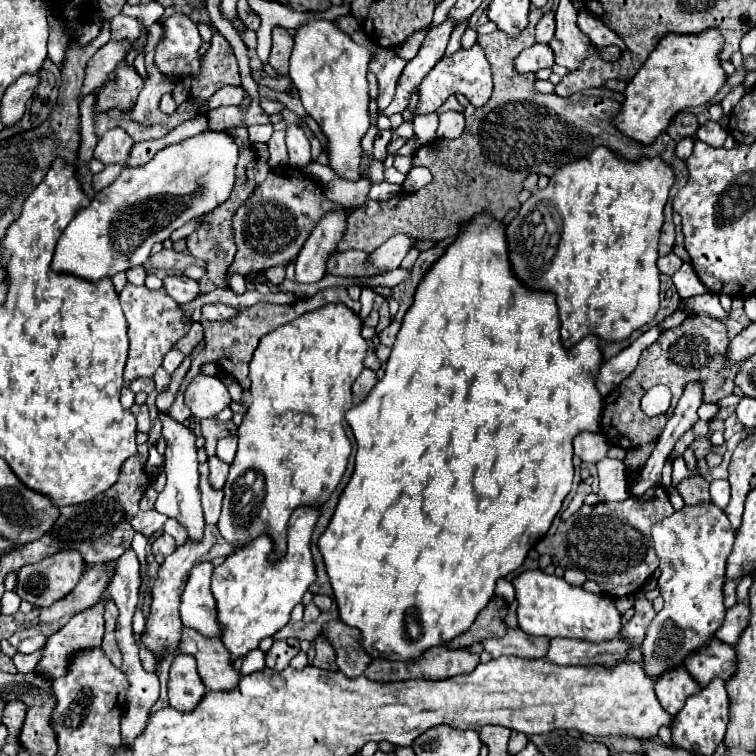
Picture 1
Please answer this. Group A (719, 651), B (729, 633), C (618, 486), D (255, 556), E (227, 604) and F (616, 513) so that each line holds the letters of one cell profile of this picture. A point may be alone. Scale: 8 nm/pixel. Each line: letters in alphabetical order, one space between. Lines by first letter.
A
B
C
D E
F

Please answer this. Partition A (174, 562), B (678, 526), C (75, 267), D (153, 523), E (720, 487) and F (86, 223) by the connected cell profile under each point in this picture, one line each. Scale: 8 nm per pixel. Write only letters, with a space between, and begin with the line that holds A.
A
B
C F
D
E

